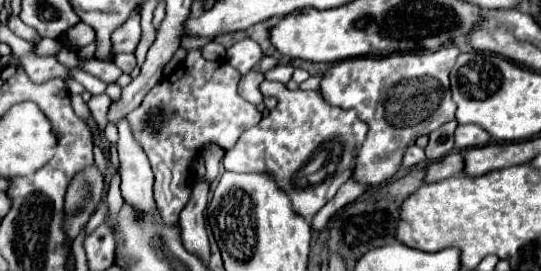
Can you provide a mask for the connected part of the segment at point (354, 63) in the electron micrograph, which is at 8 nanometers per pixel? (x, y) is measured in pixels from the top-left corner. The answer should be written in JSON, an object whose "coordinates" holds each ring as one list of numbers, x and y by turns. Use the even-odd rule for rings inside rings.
{"coordinates":[[441,47,439,51,423,55,395,53,387,57,355,57,343,59,327,69,319,85,323,99,333,107,355,109,359,119,369,125,367,139,359,149,353,169,355,181,369,187,385,183,401,169,405,149,413,145,419,135,429,135,455,119,449,71,459,53,459,47]]}

